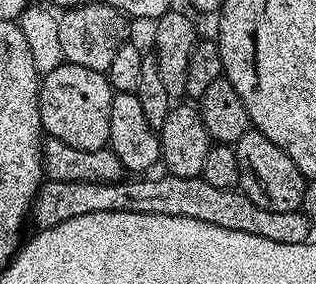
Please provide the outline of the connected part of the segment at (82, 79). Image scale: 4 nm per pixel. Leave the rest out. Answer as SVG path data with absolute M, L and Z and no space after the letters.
M63 61L55 69L44 72L41 79L39 109L44 134L75 149L102 150L108 144L111 133L111 101L114 94L102 72Z

